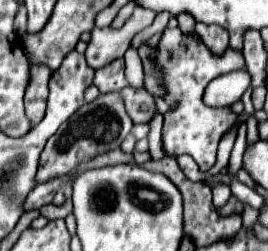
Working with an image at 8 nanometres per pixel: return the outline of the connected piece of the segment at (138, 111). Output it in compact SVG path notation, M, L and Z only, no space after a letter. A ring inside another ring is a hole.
M123 88L121 96L125 100L125 108L127 108L127 114L131 116L133 124L147 124L157 114L155 98L145 88L139 88L139 90Z

